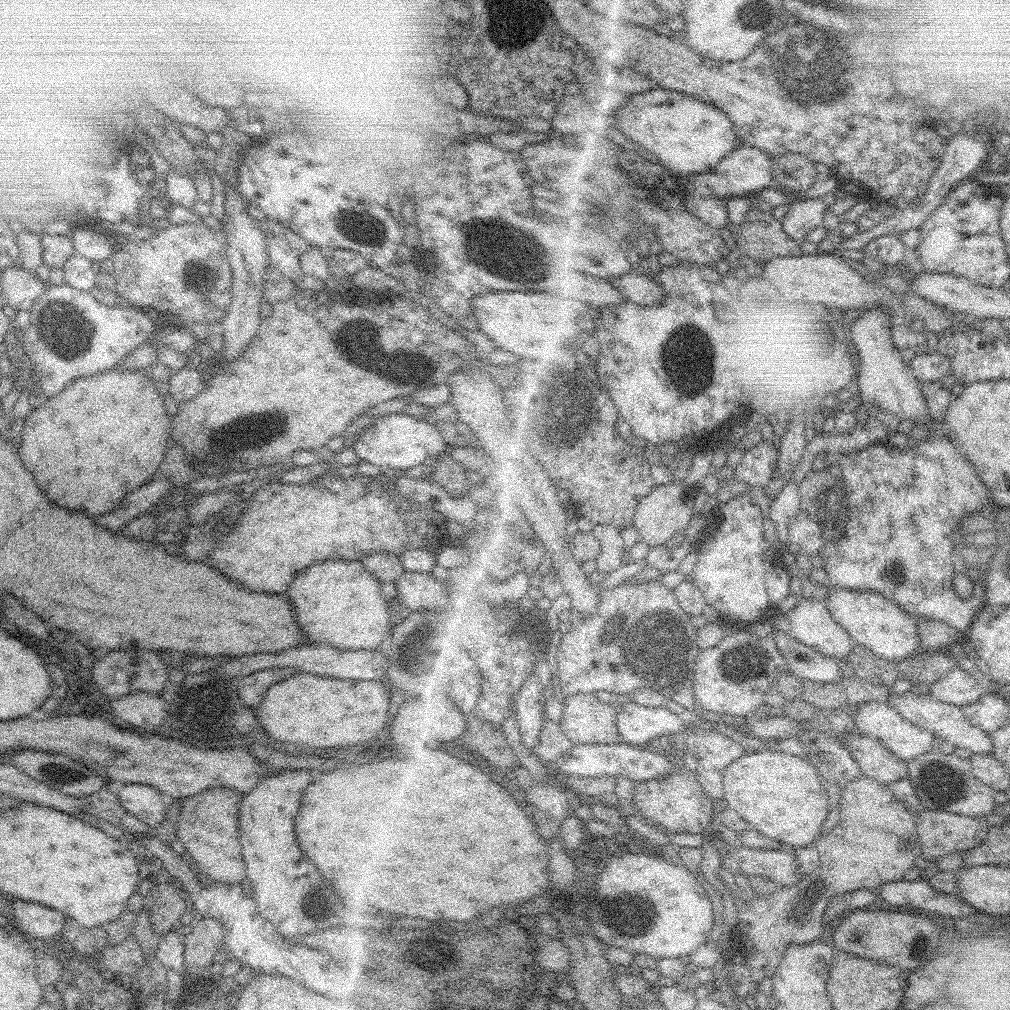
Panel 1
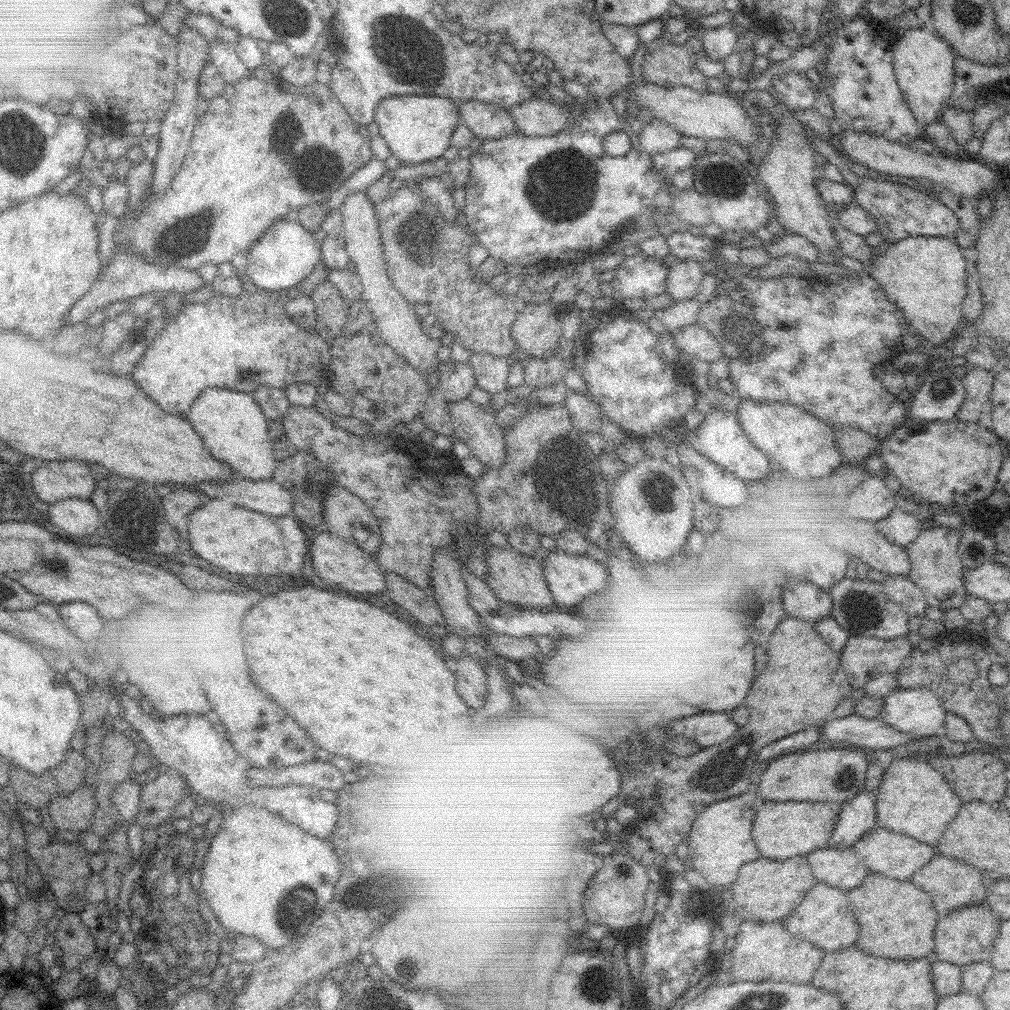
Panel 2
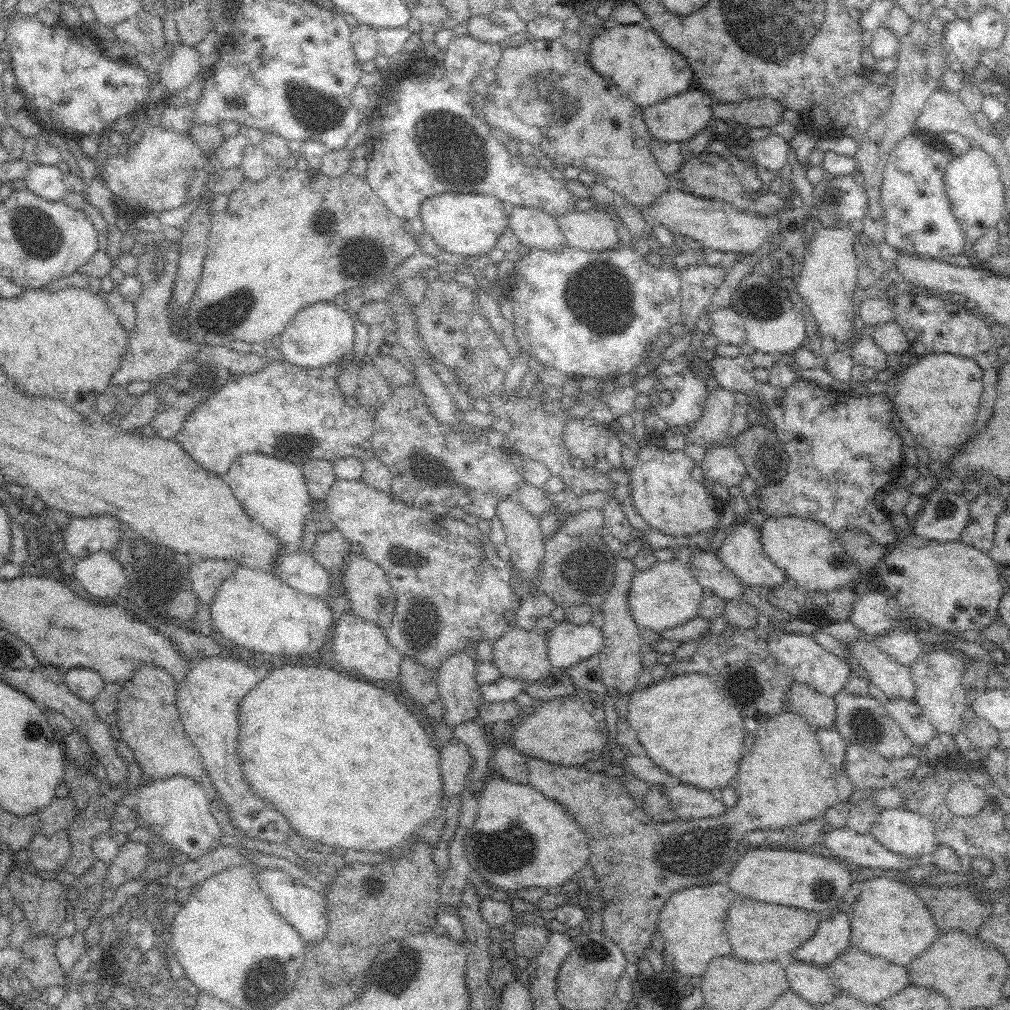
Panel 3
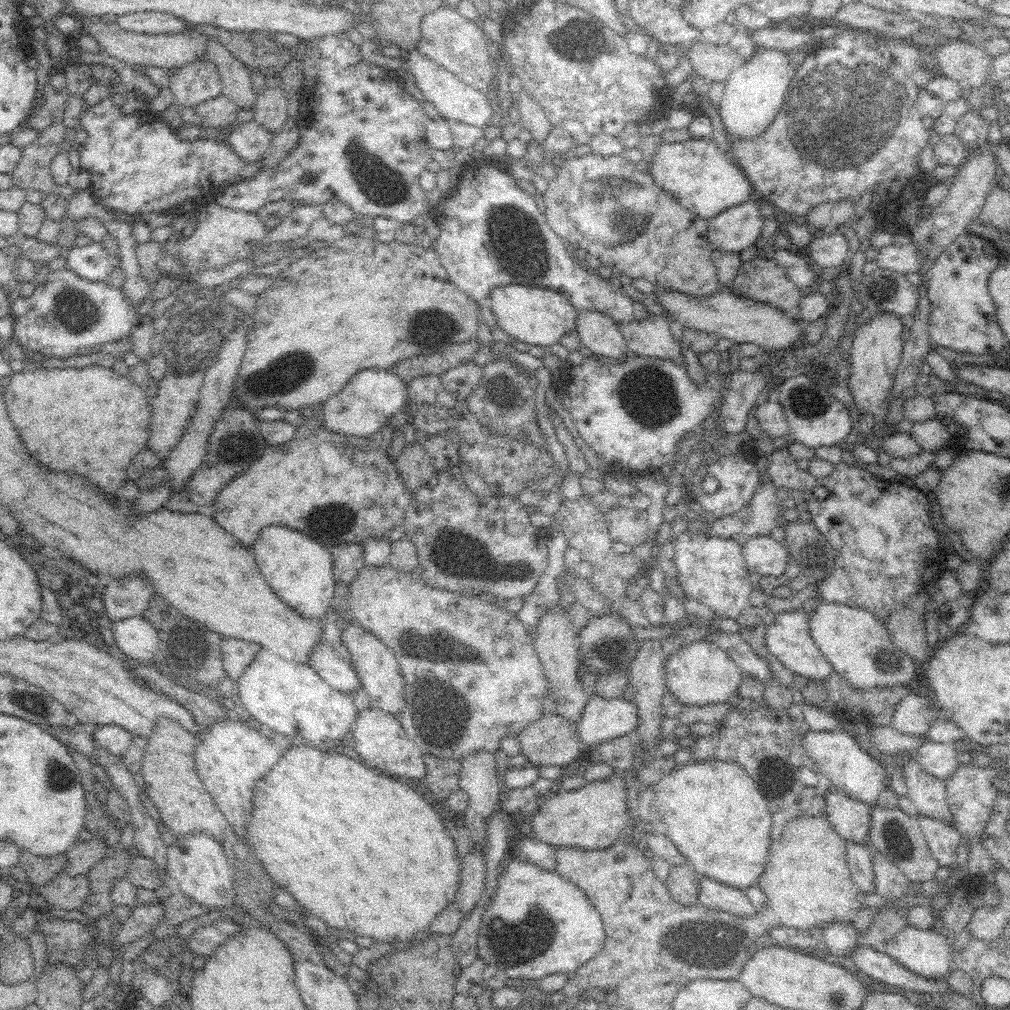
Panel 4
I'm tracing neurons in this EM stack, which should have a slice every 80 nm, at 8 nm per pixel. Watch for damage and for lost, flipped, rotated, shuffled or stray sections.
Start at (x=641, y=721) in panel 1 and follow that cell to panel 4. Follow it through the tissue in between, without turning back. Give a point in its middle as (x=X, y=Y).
(x=605, y=720)

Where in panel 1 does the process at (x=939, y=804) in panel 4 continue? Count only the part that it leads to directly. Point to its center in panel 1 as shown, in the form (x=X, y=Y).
(x=946, y=720)

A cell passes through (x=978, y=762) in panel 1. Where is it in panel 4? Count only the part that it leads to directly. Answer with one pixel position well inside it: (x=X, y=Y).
(x=944, y=841)

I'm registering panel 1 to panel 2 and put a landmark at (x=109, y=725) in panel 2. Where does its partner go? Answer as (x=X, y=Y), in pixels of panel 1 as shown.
(x=158, y=884)

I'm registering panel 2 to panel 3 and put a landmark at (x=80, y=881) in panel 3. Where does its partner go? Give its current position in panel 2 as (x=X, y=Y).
(x=102, y=838)

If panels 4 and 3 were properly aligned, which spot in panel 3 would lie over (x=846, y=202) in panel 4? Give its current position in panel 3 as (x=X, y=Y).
(x=785, y=99)

